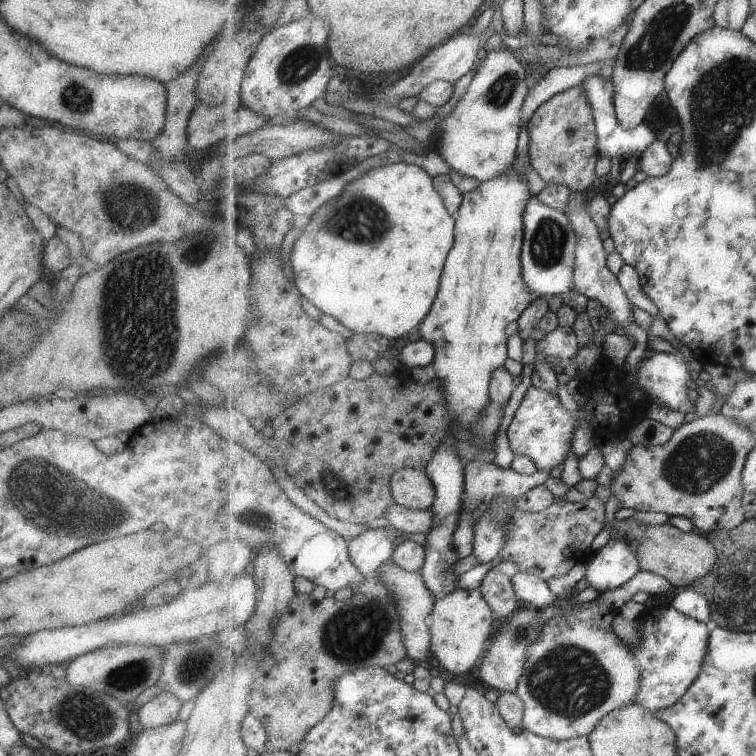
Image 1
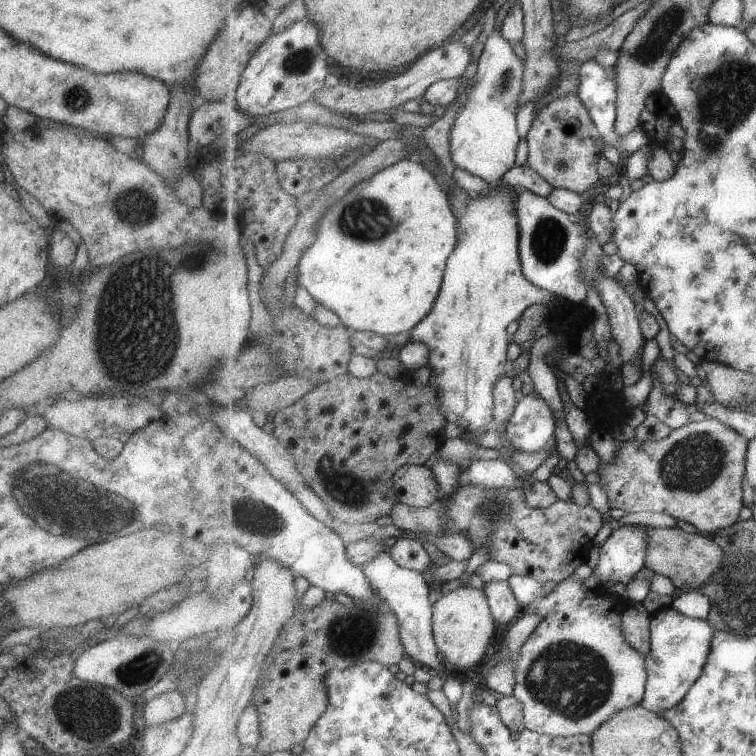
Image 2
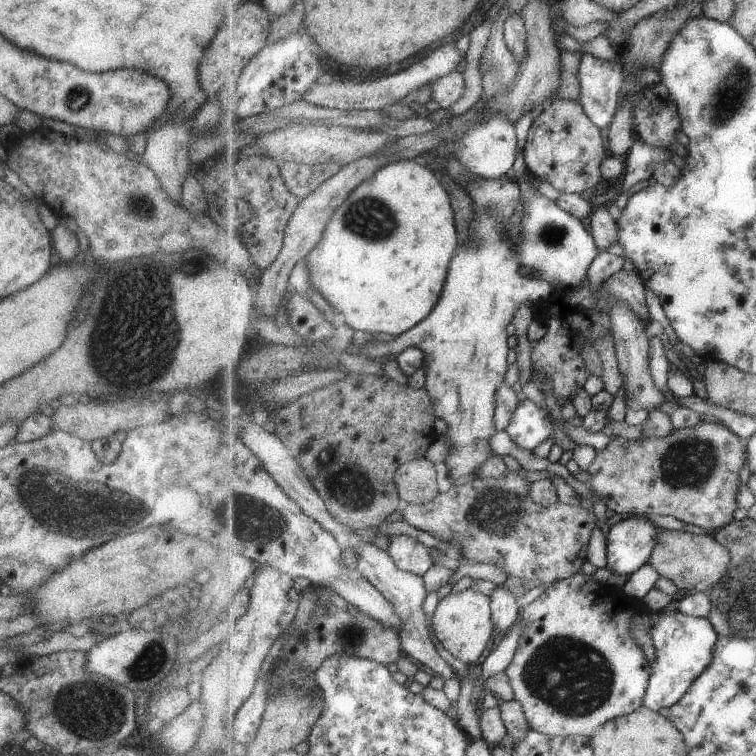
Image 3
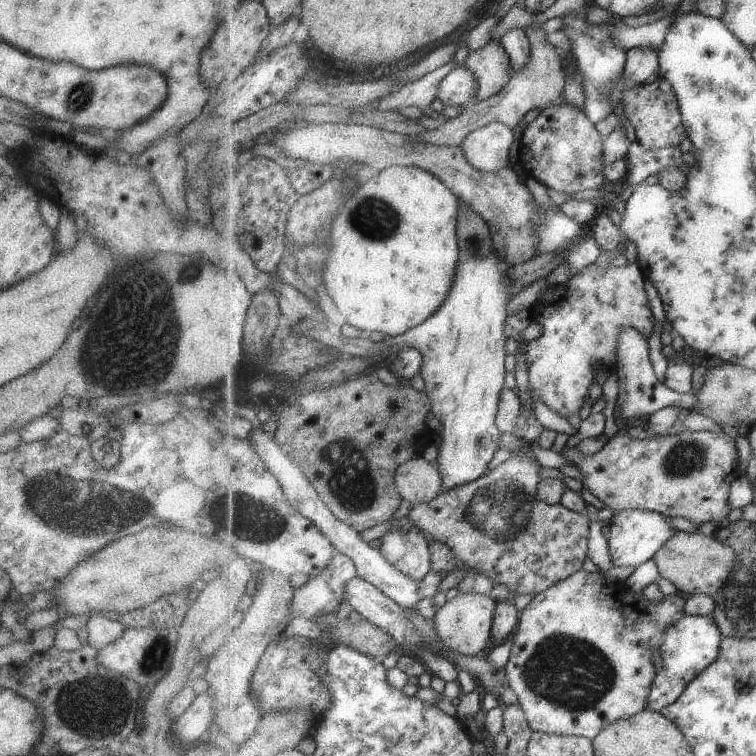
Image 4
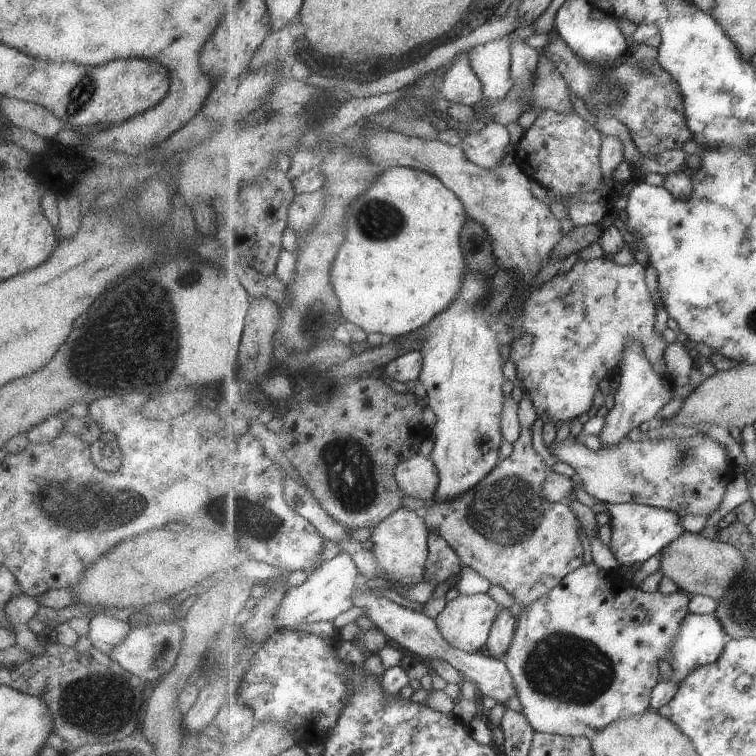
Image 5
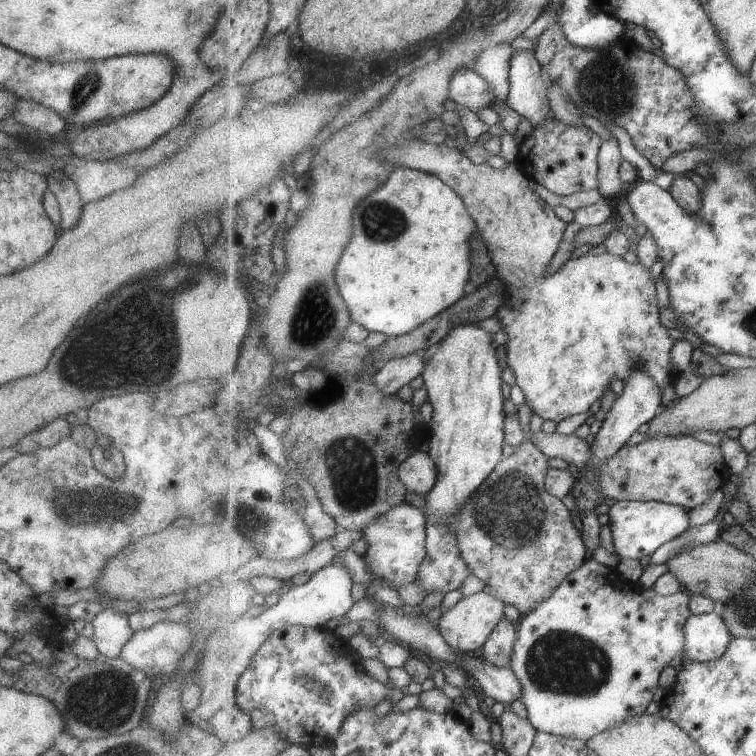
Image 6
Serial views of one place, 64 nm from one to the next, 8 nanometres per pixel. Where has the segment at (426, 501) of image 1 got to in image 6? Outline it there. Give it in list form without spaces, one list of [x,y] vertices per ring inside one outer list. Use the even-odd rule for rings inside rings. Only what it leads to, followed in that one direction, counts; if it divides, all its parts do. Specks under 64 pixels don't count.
[[[417,450],[401,464],[398,474],[411,492],[427,497],[437,482],[437,467],[428,451]]]

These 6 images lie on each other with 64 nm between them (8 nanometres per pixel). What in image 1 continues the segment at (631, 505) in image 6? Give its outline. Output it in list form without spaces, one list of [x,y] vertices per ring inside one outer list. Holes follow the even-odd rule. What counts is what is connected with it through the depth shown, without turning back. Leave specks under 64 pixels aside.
[[[611,537],[587,565],[588,586],[599,594],[629,582],[642,570],[635,546],[625,538]]]

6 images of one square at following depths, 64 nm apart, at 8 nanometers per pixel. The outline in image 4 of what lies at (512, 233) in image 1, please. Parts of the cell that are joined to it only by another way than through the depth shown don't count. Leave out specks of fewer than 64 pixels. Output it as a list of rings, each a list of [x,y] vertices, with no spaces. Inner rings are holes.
[[[495,249],[489,256],[483,258],[469,258],[459,262],[457,274],[453,278],[453,286],[447,294],[445,304],[423,324],[405,332],[405,334],[374,342],[366,336],[363,338],[347,338],[339,344],[342,355],[370,358],[378,361],[381,356],[389,356],[401,352],[407,347],[413,347],[424,354],[424,365],[420,375],[425,382],[425,390],[432,402],[432,413],[438,418],[440,424],[440,447],[436,457],[437,464],[443,475],[443,486],[447,490],[465,486],[483,478],[490,470],[497,450],[499,450],[499,437],[502,432],[497,426],[497,413],[501,402],[501,392],[505,384],[505,356],[507,356],[505,325],[509,316],[509,300],[511,300],[511,286],[515,280],[507,274],[507,267],[503,256],[499,256]]]

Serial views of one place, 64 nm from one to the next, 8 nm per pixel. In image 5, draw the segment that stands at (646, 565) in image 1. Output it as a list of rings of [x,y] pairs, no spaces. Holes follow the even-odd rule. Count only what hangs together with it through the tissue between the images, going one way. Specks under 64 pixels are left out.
[[[685,531],[677,540],[663,549],[660,570],[663,576],[673,578],[690,596],[703,595],[721,600],[733,586],[733,582],[745,570],[745,556],[736,546],[724,541],[703,538],[699,533]]]

